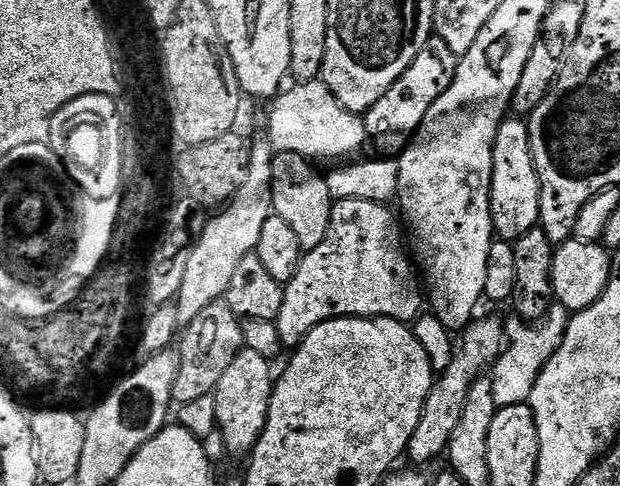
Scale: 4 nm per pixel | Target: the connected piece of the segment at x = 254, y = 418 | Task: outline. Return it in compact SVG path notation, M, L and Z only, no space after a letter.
M244 348L236 360L232 360L224 376L220 376L220 384L216 384L213 395L216 400L217 433L224 438L227 455L249 455L264 432L276 381L276 370L270 366L273 366L271 359Z

